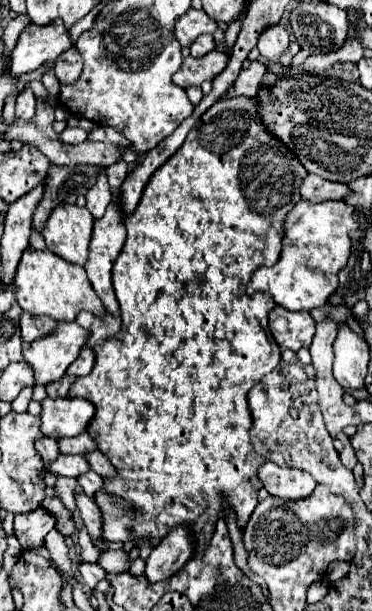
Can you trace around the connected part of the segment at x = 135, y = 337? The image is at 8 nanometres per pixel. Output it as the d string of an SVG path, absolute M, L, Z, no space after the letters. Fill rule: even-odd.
M236 97L236 99L220 99L214 103L194 125L194 131L186 137L186 143L168 159L148 181L142 199L136 207L136 211L126 219L126 243L112 267L112 283L116 291L116 299L120 303L122 313L122 329L118 335L110 337L106 343L94 347L96 363L88 377L78 377L68 397L82 397L88 399L94 407L94 419L88 423L86 433L96 441L98 449L108 457L108 461L116 469L116 477L108 479L102 477L106 487L94 495L94 501L98 503L102 511L102 537L106 541L138 541L148 539L152 547L164 539L172 527L176 525L188 525L196 543L194 555L202 553L208 545L208 535L212 535L212 525L216 523L218 515L222 515L224 499L228 501L228 507L236 513L236 523L242 529L252 511L258 505L258 491L262 489L262 483L258 479L258 467L266 461L262 459L250 441L250 427L252 427L252 415L246 403L246 395L252 389L254 383L258 383L264 373L272 371L280 363L280 349L274 339L268 335L268 311L274 309L274 301L266 293L254 293L252 297L246 295L246 285L254 273L254 269L262 265L274 265L278 261L280 249L282 249L282 225L290 211L300 201L300 185L306 177L306 169L300 165L300 161L276 139L272 137L258 119L258 105L250 97ZM114 497L122 497L128 503L128 513L120 513L118 503L114 503Z

